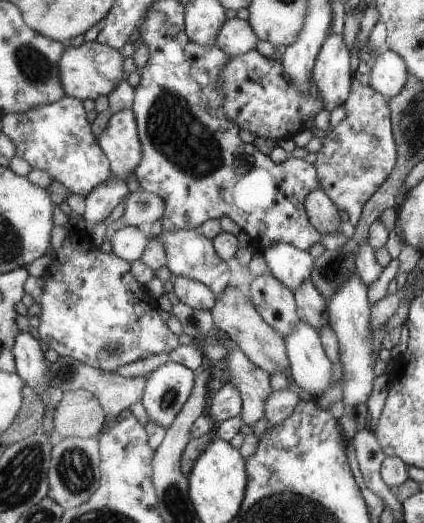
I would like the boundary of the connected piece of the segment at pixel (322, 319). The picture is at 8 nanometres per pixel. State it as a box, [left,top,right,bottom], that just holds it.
[292,278,328,331]

